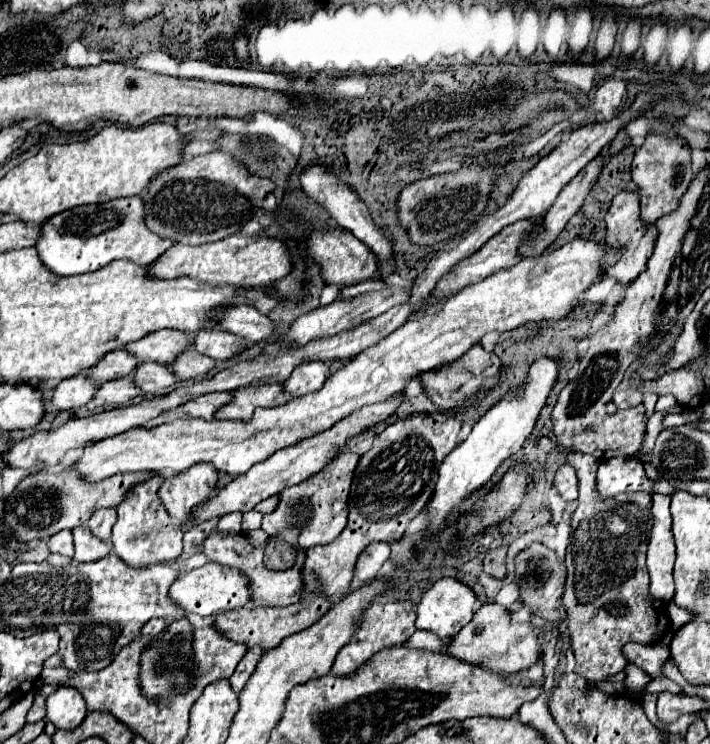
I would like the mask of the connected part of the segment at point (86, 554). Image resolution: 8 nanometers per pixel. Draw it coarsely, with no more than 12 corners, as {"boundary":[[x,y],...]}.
{"boundary":[[85,526],[73,528],[75,560],[93,562],[111,552]]}

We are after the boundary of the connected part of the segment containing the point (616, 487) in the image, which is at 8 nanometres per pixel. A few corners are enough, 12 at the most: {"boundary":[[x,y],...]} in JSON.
{"boundary":[[639,458],[599,464],[597,492],[655,494]]}

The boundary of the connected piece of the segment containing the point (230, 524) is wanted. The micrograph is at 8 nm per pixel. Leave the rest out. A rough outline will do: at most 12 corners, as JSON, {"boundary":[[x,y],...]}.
{"boundary":[[242,512],[220,518],[217,530],[222,534],[241,532]]}

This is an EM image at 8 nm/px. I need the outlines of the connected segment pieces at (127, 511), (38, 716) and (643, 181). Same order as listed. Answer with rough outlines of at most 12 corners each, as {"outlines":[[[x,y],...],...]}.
{"outlines":[[[161,478],[133,488],[111,540],[127,566],[183,552],[181,530],[157,496]],[[35,696],[27,722],[45,718],[45,696]],[[649,134],[631,164],[641,222],[677,210],[691,148]]]}

